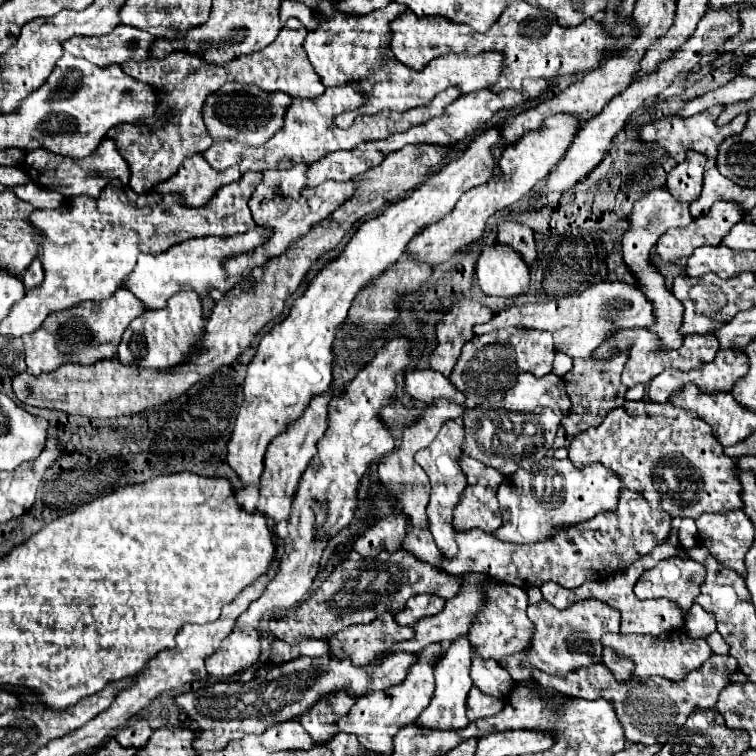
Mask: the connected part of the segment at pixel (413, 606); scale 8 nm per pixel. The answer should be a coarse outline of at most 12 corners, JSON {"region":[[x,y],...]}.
{"region":[[414,596],[408,612],[396,620],[414,624],[422,616],[438,614],[444,600],[438,596]]}

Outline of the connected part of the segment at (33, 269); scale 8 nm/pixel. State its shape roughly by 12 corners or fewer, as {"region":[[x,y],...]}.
{"region":[[40,260],[28,266],[22,274],[26,290],[40,286],[44,270]]}

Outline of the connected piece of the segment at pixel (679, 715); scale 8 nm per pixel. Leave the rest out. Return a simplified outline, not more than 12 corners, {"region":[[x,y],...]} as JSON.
{"region":[[712,656],[674,684],[614,680],[604,664],[534,682],[570,698],[610,700],[626,740],[664,744],[694,710],[714,708],[738,672]]}

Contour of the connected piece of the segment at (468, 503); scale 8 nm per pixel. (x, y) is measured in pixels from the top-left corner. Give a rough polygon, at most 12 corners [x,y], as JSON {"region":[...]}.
{"region":[[462,456],[466,474],[452,518],[460,532],[496,532],[502,474]]}

